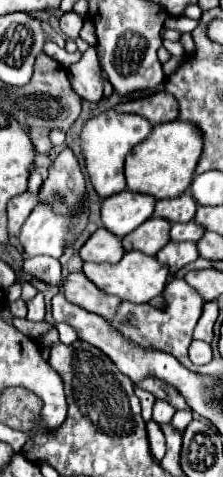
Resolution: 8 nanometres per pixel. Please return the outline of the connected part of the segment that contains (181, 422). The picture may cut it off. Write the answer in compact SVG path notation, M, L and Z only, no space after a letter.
M176 412L170 424L172 424L172 428L174 428L174 430L184 432L184 428L190 424L190 420L192 420L192 412Z

